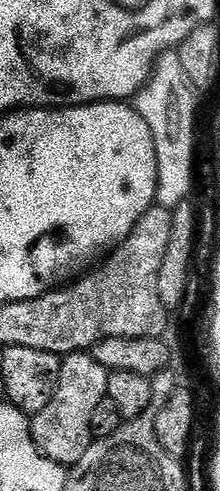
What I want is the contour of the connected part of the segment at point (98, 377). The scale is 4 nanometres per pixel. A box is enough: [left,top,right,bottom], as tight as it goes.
[31,351,109,466]

